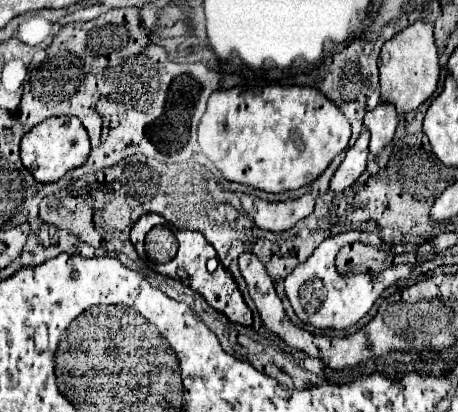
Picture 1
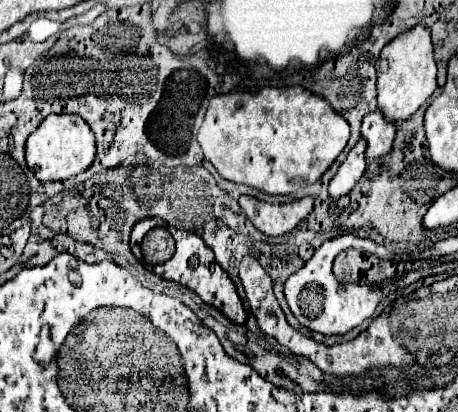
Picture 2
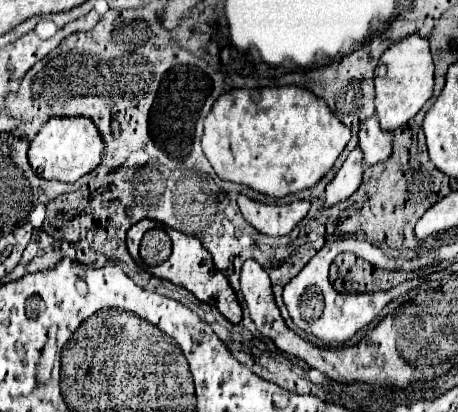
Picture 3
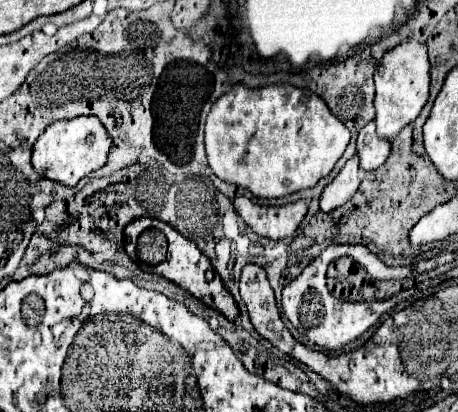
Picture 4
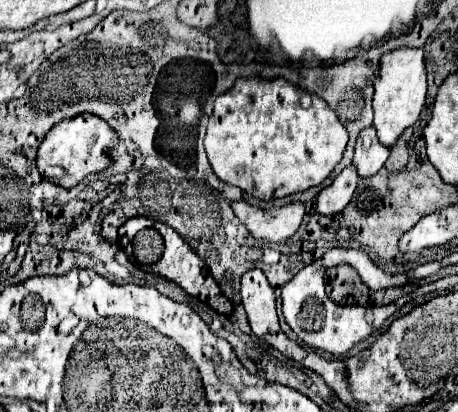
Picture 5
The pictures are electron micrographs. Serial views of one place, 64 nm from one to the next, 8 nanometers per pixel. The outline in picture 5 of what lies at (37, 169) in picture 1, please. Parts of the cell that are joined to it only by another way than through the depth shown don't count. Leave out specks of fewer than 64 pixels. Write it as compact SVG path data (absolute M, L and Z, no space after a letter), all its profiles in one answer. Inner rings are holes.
M80 114L76 118L58 122L56 126L52 126L48 130L48 134L44 136L44 140L38 146L36 166L38 166L40 174L44 174L46 166L60 166L66 176L60 178L58 184L62 184L64 188L72 188L84 176L106 170L112 164L110 148L116 144L118 144L118 134L102 118L96 118L94 114Z

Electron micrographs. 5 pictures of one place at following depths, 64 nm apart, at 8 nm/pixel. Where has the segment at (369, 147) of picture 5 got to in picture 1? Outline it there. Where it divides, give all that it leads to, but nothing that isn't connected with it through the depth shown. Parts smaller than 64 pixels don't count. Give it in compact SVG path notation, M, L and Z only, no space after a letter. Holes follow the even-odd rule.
M380 102L374 110L370 110L364 118L364 128L370 130L370 152L378 154L386 144L392 142L398 126L398 112L392 104Z

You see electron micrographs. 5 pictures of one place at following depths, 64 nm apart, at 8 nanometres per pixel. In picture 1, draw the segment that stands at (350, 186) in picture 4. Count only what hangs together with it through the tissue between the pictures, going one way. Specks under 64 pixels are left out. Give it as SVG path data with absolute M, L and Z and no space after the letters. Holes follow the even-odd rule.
M362 130L356 144L352 148L348 148L344 162L338 166L336 174L332 176L330 182L330 190L334 192L342 192L346 188L350 188L360 174L366 170L366 160L368 160L368 130Z

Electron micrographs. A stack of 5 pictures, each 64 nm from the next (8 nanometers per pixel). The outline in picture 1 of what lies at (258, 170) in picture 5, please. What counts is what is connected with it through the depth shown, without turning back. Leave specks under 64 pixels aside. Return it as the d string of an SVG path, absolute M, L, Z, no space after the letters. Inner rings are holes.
M266 86L262 94L248 94L240 88L216 90L208 98L208 108L198 126L198 144L216 164L226 180L240 182L264 192L298 190L316 180L328 164L346 150L350 140L348 118L320 90L312 86Z

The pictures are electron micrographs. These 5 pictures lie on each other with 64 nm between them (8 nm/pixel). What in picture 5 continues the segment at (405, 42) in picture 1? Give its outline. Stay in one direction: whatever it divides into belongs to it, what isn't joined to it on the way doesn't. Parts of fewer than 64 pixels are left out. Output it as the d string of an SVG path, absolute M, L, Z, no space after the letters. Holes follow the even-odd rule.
M398 48L380 60L374 76L374 128L384 146L392 146L398 136L410 128L422 114L426 104L426 66L422 48Z

